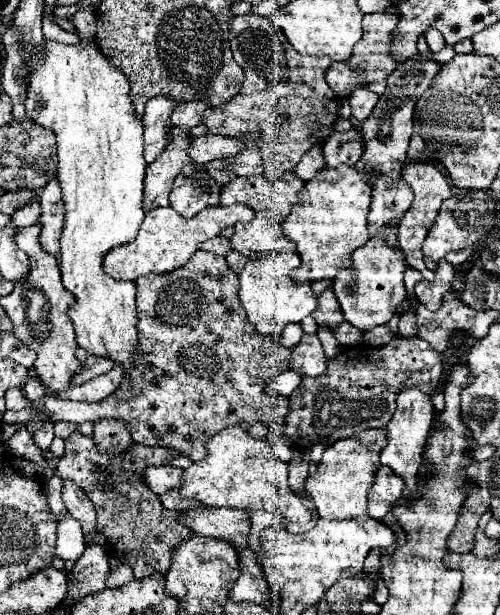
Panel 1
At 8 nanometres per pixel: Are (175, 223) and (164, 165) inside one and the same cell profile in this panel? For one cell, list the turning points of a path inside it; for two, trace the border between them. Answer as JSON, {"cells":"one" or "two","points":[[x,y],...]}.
{"cells":"two","points":[[145,214],[148,214],[151,210],[157,209],[158,207],[166,208],[170,206]]}

